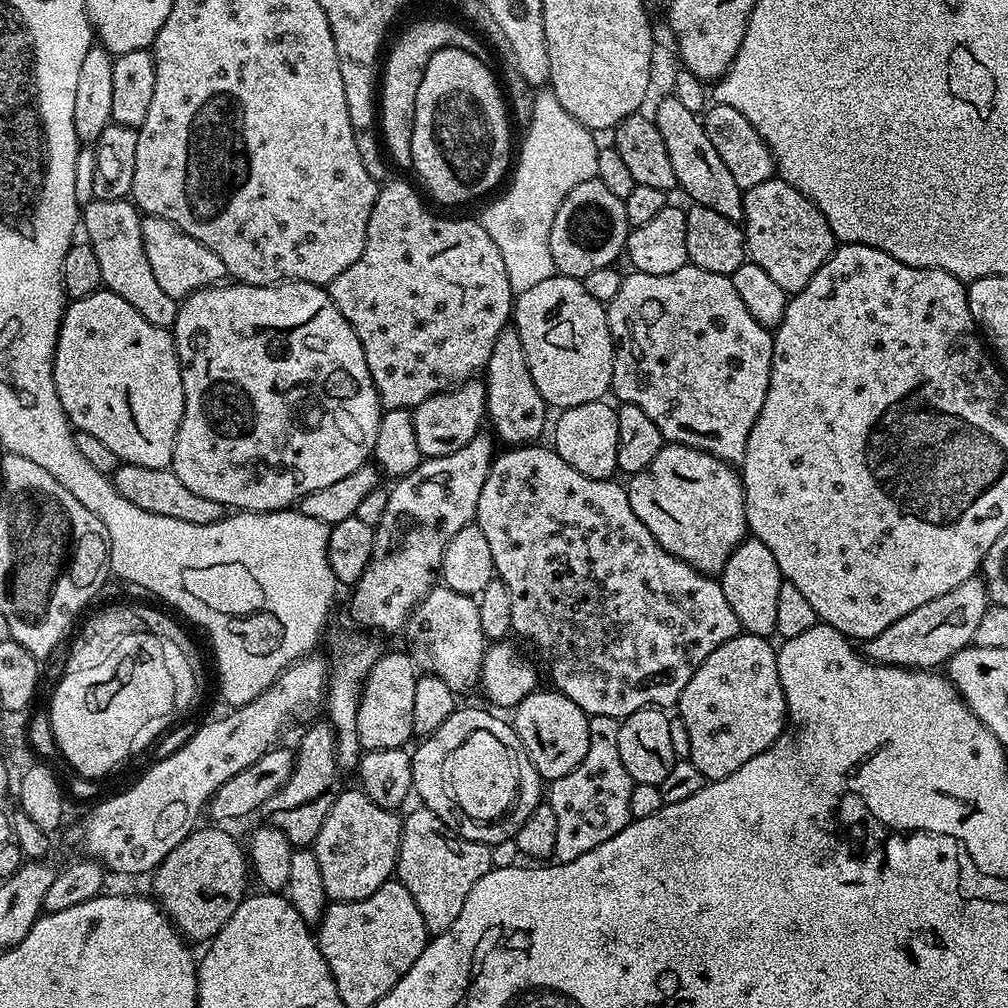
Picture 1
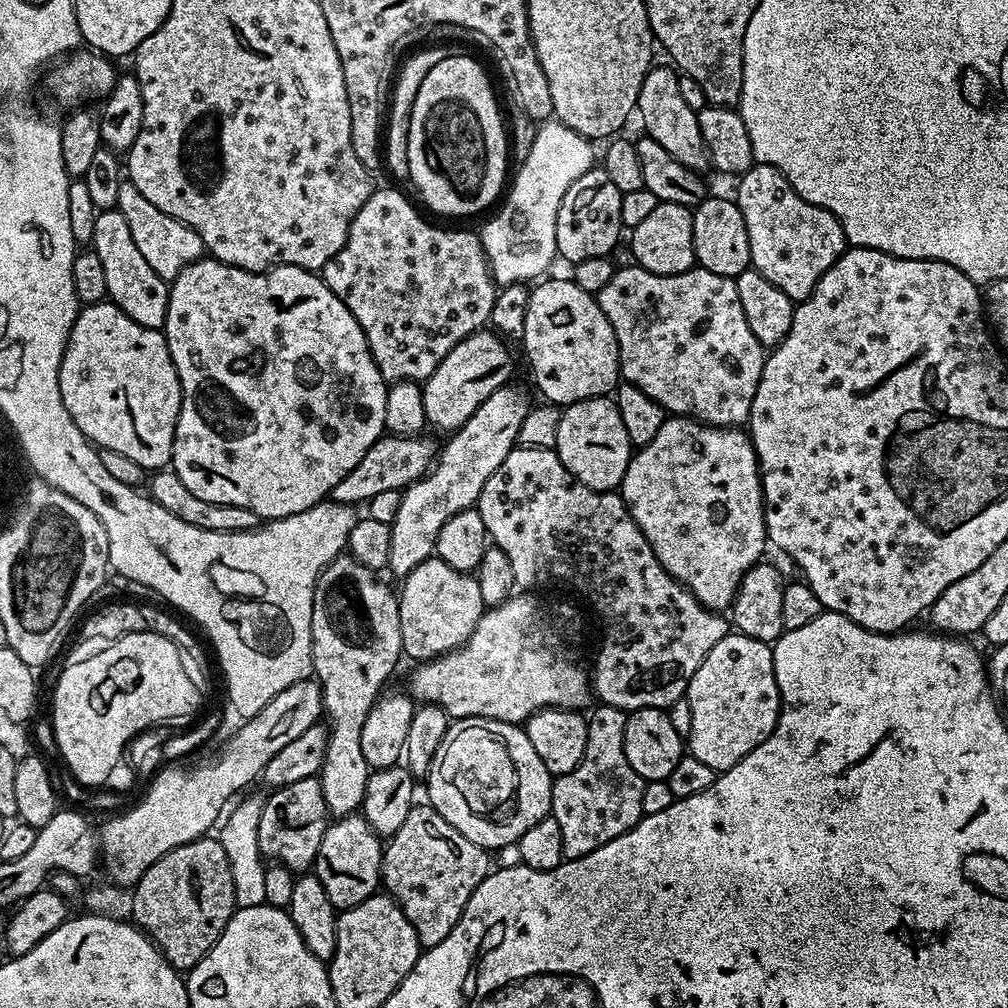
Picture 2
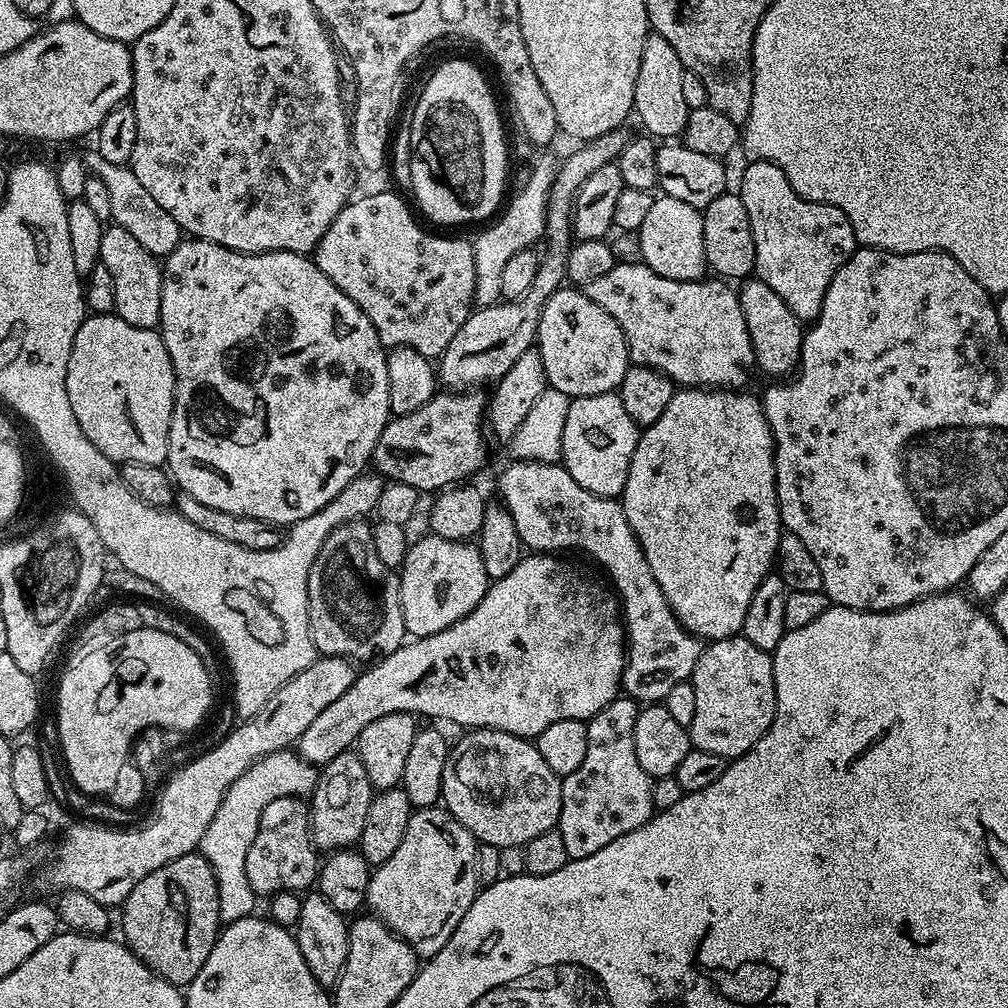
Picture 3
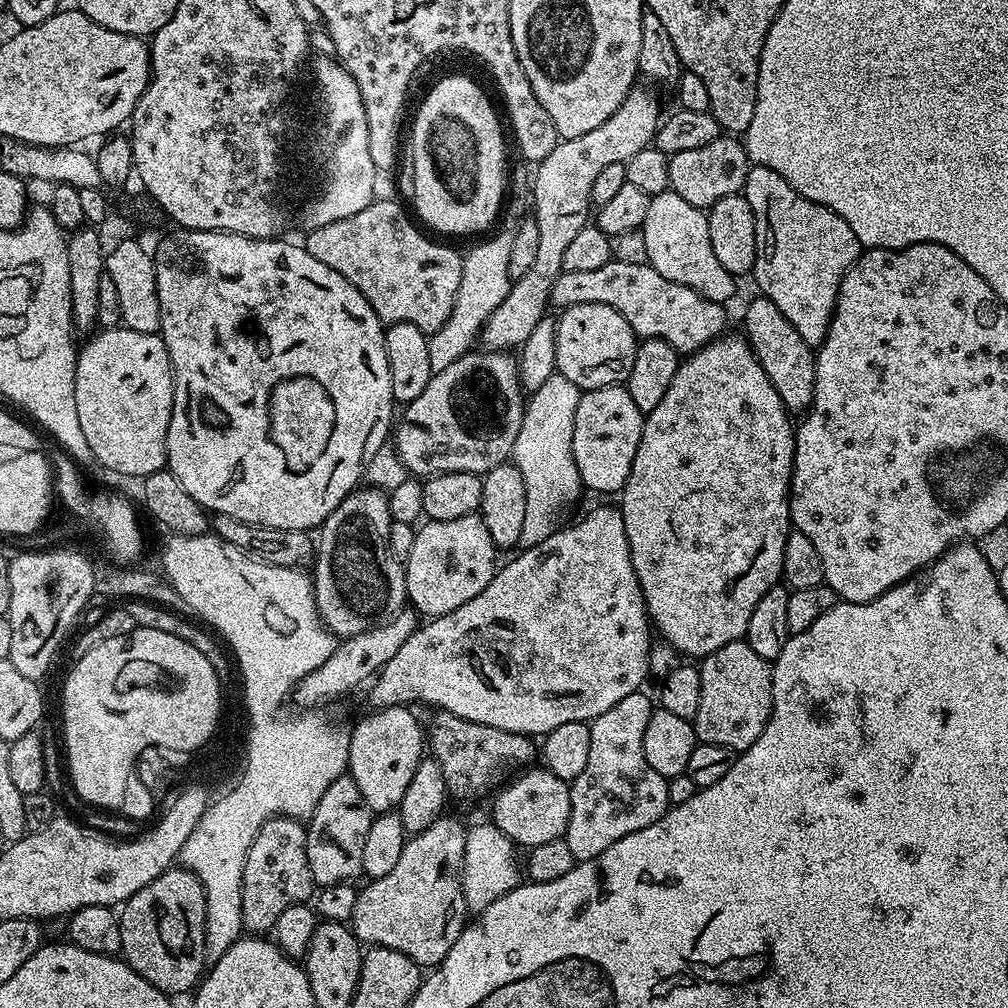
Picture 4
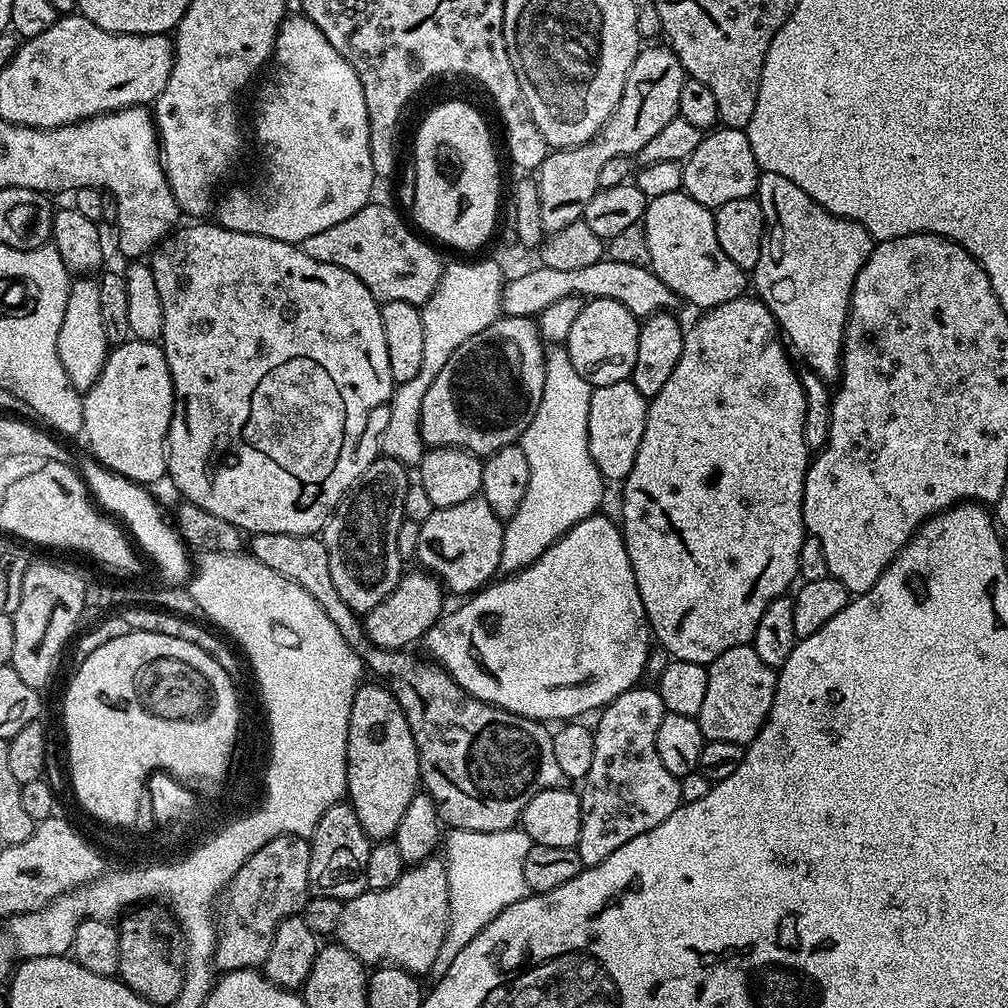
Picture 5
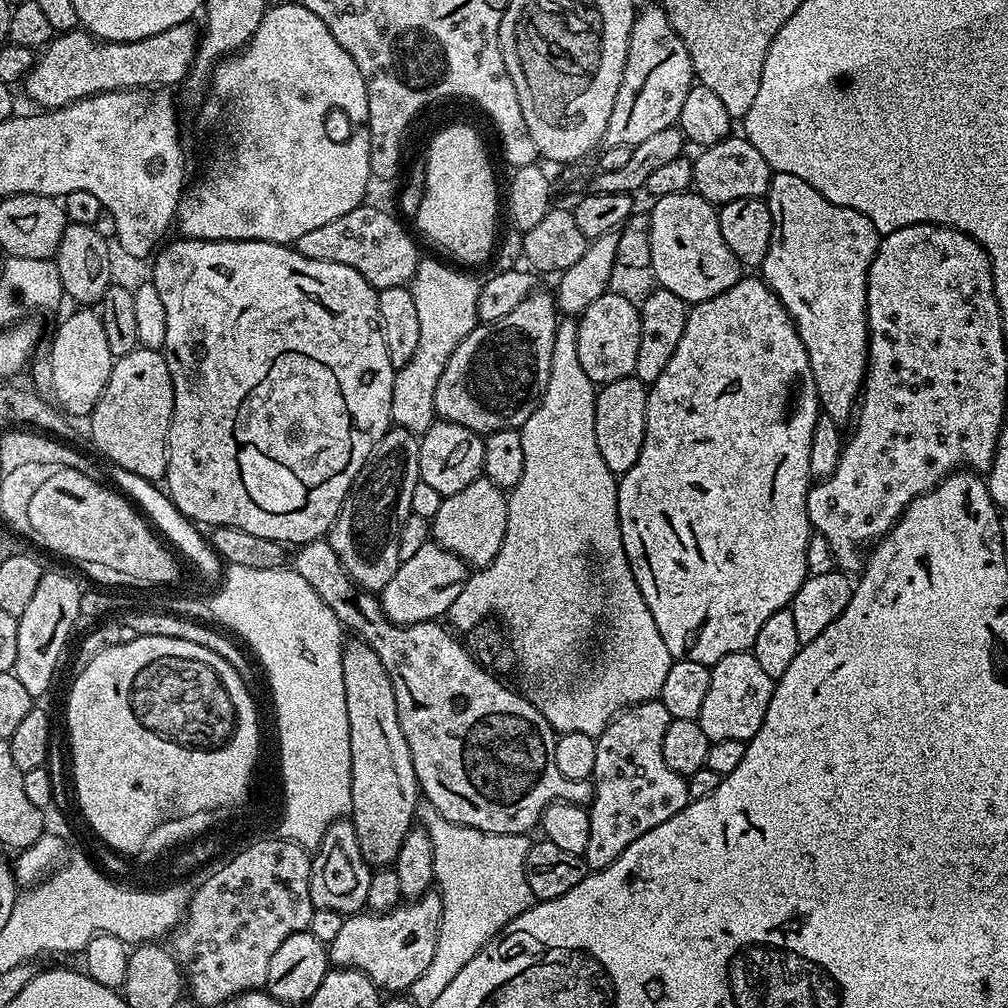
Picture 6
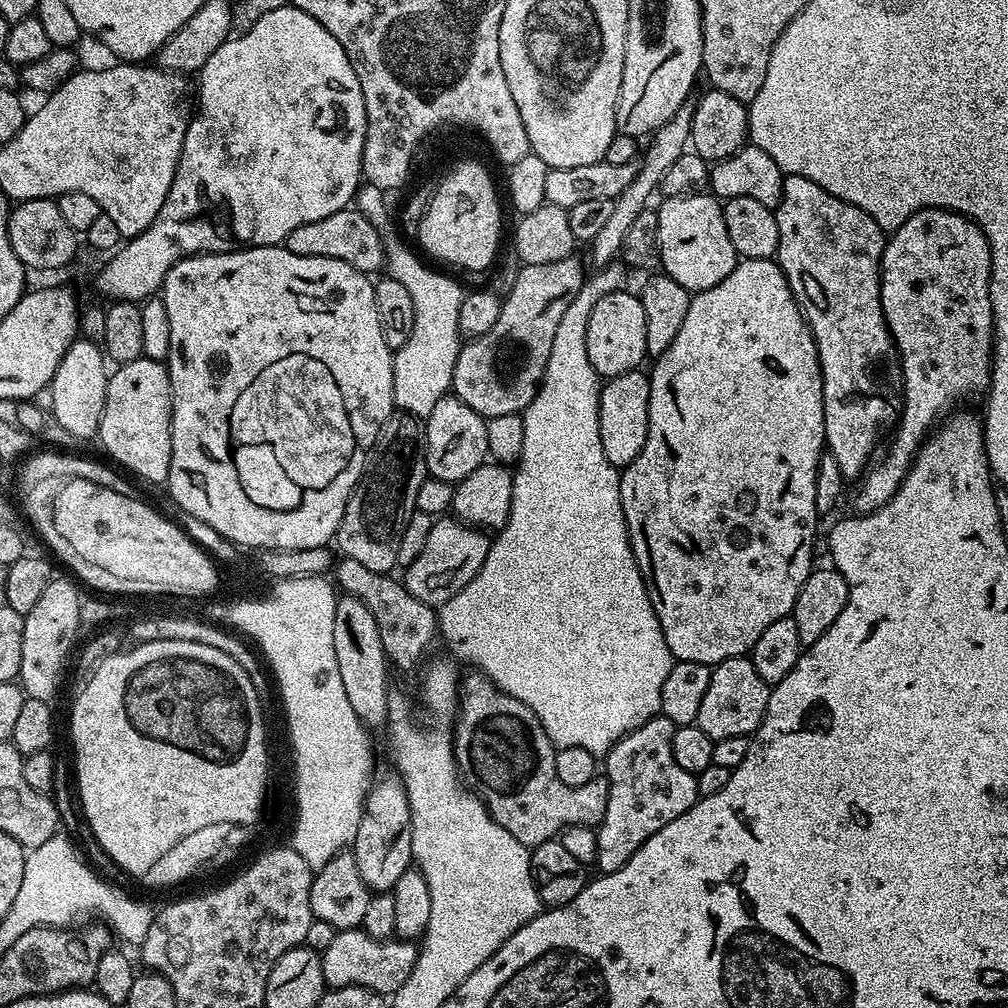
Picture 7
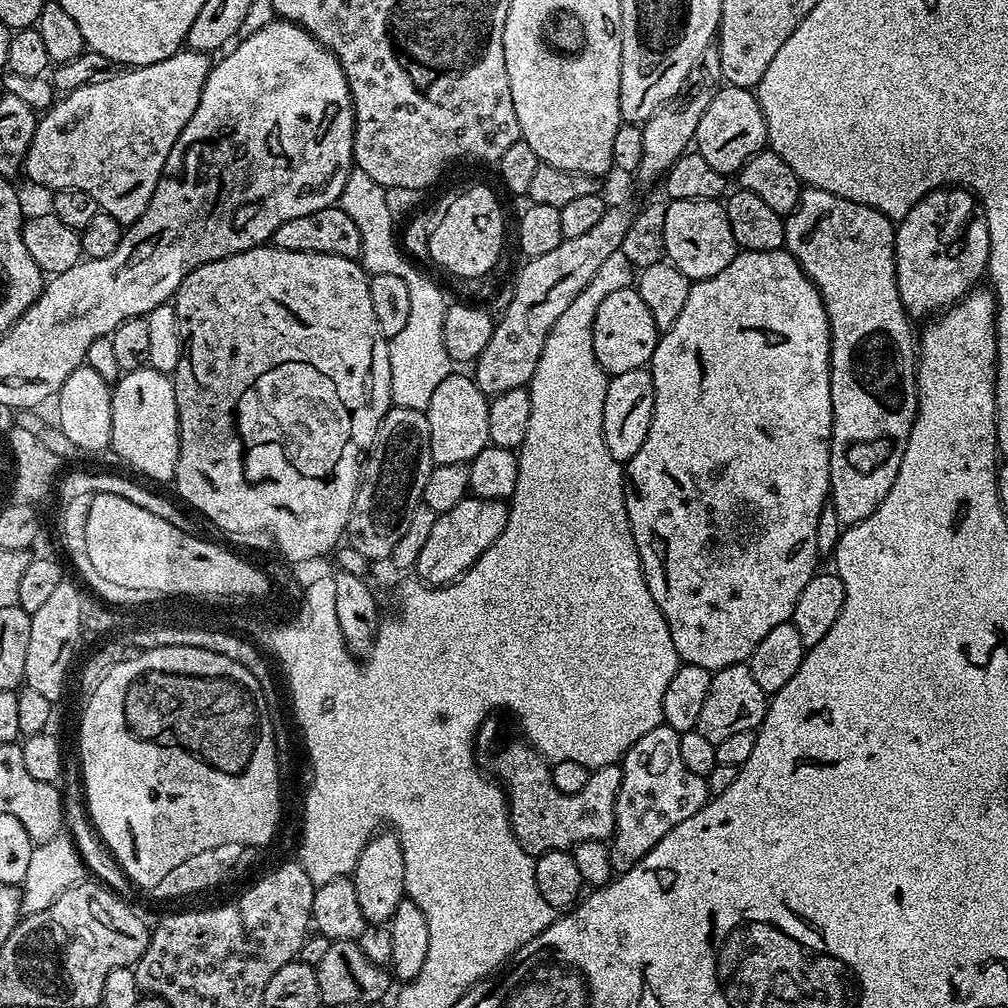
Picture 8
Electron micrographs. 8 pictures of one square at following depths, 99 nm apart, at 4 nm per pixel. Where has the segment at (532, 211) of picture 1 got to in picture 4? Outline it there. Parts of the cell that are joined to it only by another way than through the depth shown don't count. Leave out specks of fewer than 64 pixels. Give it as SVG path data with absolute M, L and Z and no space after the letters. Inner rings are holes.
M508 234L492 236L489 240L474 245L468 253L466 251L463 253L462 282L458 286L458 298L454 298L454 310L450 310L450 318L428 338L430 366L433 372L446 370L450 362L462 358L477 341L480 329L490 318L494 301L501 291L500 283L506 280L511 241L511 235Z

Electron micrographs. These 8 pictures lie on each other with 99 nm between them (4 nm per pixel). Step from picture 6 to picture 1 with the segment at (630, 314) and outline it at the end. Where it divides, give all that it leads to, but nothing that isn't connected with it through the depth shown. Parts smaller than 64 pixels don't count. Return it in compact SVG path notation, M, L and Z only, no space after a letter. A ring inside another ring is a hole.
M553 274L546 282L538 282L538 286L530 286L530 290L519 293L514 300L514 327L518 338L522 338L522 350L526 350L530 378L534 378L534 386L538 386L538 394L542 394L545 404L563 410L604 400L609 395L616 350L608 325L608 310L601 301L586 294L577 277Z

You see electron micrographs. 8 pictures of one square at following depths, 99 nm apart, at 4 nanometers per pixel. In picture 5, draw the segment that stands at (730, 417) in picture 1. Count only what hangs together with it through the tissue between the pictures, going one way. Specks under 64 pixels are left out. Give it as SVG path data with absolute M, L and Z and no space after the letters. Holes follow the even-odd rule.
M605 258L594 262L594 266L585 266L583 270L550 270L543 266L535 266L529 272L516 276L507 281L498 293L500 300L500 312L506 316L531 316L539 317L546 306L551 306L561 298L567 296L578 296L591 298L593 300L613 300L622 302L630 314L637 318L653 316L655 312L662 312L671 309L672 303L677 303L678 297L672 293L653 274L651 267L642 265L631 265L629 263L616 262Z

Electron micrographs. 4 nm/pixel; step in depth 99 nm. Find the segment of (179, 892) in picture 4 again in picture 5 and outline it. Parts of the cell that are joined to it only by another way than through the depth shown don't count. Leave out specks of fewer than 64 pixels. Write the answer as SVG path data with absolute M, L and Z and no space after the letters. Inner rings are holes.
M148 906L140 911L119 925L121 966L118 976L143 1000L149 1000L154 1006L170 1006L174 998L182 994L182 982L188 979L188 939L167 907Z

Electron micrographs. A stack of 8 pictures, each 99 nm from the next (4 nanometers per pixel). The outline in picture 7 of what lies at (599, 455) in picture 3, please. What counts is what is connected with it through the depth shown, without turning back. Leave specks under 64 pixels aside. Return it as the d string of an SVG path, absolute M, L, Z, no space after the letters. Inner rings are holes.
M637 370L618 374L603 381L600 389L598 426L602 450L616 469L627 468L630 462L634 462L634 458L638 458L638 454L642 454L642 446L646 446L649 422L650 376L647 371Z

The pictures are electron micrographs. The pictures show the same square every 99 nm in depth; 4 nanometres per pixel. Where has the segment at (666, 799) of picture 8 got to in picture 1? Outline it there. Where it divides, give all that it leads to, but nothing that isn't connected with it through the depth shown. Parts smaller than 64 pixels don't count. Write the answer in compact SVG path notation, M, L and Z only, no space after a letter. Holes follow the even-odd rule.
M590 716L590 746L586 758L562 778L551 781L546 788L546 803L554 810L558 821L558 838L554 842L554 856L559 863L574 862L594 846L610 842L632 820L630 790L634 781L626 774L622 758L618 755L620 720L609 716Z

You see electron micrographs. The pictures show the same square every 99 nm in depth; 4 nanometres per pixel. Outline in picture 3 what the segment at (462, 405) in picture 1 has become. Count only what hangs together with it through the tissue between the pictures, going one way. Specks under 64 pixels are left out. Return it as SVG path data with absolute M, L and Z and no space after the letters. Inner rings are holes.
M623 131L607 132L593 140L585 140L565 158L559 161L556 177L548 195L548 220L544 224L543 243L548 244L548 253L543 253L538 274L534 274L534 286L517 300L493 302L477 307L462 322L462 330L450 338L450 346L438 358L438 380L448 390L476 390L480 384L491 385L500 380L526 350L536 343L536 331L546 302L565 283L566 258L574 243L572 231L572 202L578 190L594 170L613 163L624 149L626 136Z

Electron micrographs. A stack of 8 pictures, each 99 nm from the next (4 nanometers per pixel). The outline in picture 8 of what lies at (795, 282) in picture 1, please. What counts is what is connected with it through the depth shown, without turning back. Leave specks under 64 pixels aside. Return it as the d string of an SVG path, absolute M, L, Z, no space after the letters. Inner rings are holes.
M805 187L800 193L800 200L793 212L788 213L784 222L784 248L802 266L802 270L814 282L820 292L822 302L826 306L826 314L832 331L832 365L830 366L830 402L832 403L832 438L830 446L830 482L828 491L830 503L838 514L841 525L857 524L862 518L870 518L878 506L890 494L890 486L894 486L894 478L898 478L898 470L902 466L902 454L906 454L906 442L910 438L910 430L916 421L916 366L918 363L918 340L912 336L912 324L907 310L902 306L902 298L898 294L896 281L896 224L886 214L874 210L869 204L850 202L833 192L821 188Z

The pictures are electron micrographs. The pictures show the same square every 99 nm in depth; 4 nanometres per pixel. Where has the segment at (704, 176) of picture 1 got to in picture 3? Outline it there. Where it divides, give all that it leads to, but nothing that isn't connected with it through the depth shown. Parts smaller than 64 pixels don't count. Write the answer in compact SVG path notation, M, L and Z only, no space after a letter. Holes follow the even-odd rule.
M649 31L646 42L642 46L642 66L638 66L638 82L634 82L634 109L635 119L640 119L640 124L645 133L653 138L676 138L683 133L686 126L686 118L689 109L686 106L686 94L682 90L682 74L686 71L682 61L678 58L678 53L662 34Z

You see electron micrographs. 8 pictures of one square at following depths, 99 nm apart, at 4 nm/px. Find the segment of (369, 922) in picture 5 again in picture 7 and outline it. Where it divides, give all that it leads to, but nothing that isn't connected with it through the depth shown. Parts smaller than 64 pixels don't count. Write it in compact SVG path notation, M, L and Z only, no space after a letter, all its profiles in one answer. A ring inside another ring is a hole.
M363 930L337 931L334 942L326 946L320 961L324 983L328 988L345 988L358 986L369 988L372 992L391 994L410 978L416 965L418 948L415 943L405 942L399 938L390 940L375 940Z

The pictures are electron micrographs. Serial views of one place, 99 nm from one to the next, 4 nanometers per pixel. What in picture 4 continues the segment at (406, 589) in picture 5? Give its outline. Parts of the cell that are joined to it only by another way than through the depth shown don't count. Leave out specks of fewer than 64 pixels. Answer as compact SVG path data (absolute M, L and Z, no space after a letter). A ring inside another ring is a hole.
M401 610L391 620L385 620L383 624L375 628L366 630L357 636L341 639L330 654L330 658L326 658L326 662L322 662L318 670L306 674L306 678L296 683L294 700L296 696L301 709L312 710L320 706L316 704L336 700L346 692L354 691L359 684L367 685L380 669L386 666L386 662L390 662L390 658L398 654L398 649L405 644L406 638L410 638L410 634L416 632L417 627L417 613L412 610Z

